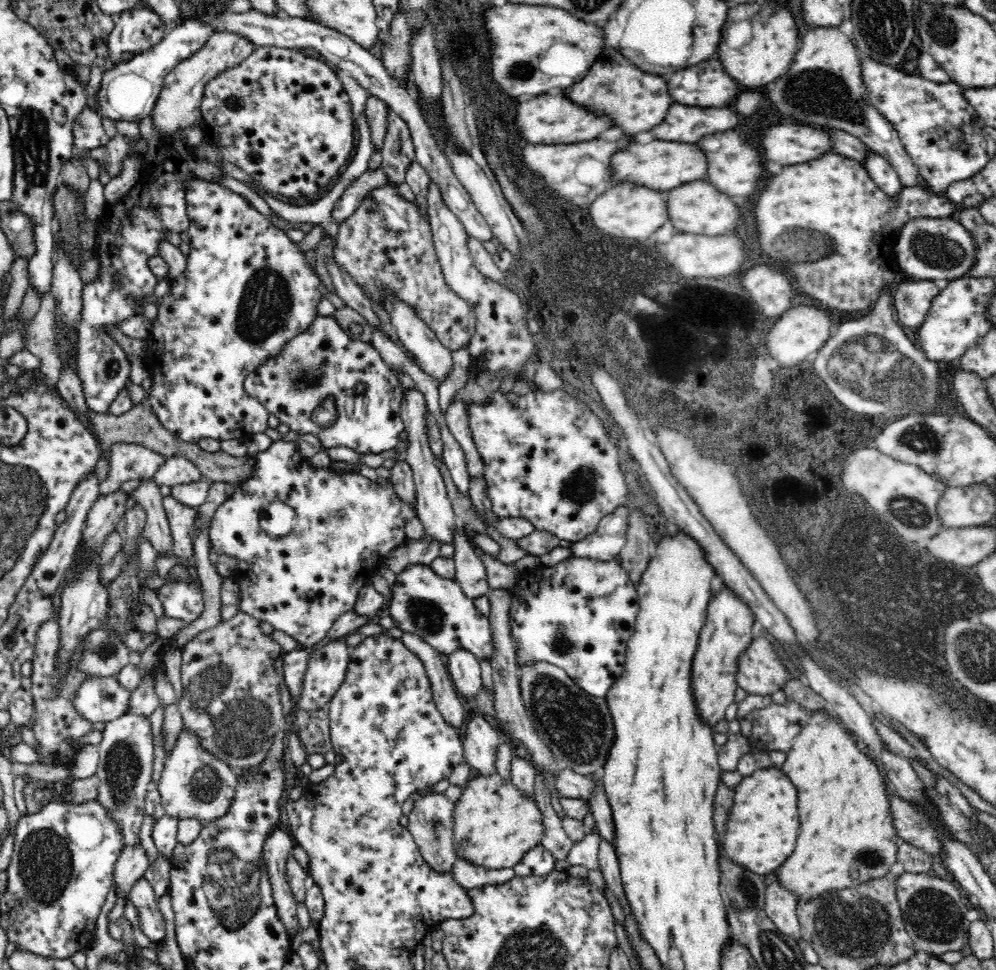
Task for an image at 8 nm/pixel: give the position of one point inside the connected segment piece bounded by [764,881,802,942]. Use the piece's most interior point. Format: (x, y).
(781, 907)

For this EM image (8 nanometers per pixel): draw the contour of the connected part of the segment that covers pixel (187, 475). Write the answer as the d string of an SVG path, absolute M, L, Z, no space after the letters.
M170 457L158 467L153 474L152 481L161 486L173 486L190 484L203 478L203 474L196 468L194 463L184 457Z

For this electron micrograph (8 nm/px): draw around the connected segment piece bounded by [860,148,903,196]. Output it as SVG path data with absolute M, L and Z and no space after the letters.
M868 148L868 154L864 160L860 160L860 164L868 170L868 175L876 183L876 186L887 195L892 196L902 190L903 184L898 173L892 168L888 159L884 158L884 155Z

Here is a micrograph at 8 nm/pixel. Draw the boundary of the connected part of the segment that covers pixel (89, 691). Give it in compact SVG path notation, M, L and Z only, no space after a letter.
M116 677L86 678L74 692L72 705L90 724L108 724L127 712L130 694Z

